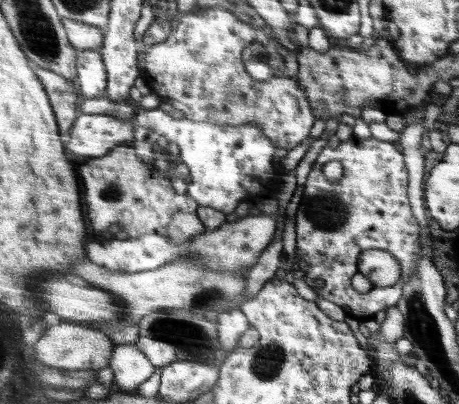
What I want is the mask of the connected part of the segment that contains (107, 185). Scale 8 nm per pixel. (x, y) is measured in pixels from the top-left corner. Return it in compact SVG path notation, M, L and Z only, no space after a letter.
M133 145L116 147L111 154L100 158L86 159L81 165L81 181L87 215L95 234L107 231L113 223L122 222L127 225L130 239L158 233L167 235L174 243L186 243L204 233L207 228L199 216L200 205L192 196L177 193L172 180L154 165L139 160Z

